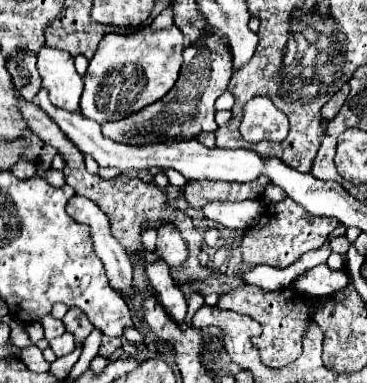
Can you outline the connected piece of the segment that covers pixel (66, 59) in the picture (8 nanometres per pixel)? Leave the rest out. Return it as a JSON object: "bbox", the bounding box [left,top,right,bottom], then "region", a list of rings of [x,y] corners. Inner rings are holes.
{"bbox":[38,46,82,112],"region":[[[42,46],[38,52],[38,72],[42,86],[50,92],[50,102],[58,108],[76,112],[82,94],[82,76],[74,68],[74,58],[58,48]]]}

